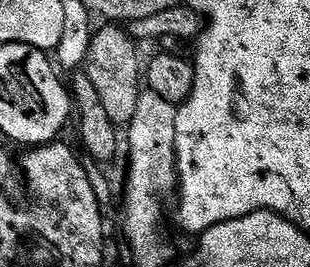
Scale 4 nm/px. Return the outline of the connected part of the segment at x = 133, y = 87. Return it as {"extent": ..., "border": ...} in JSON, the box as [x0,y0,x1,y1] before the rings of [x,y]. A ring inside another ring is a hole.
{"extent":[84,25,144,129],"border":[[[102,25],[93,32],[91,45],[84,64],[84,72],[92,79],[92,84],[99,90],[100,101],[104,101],[104,109],[108,112],[108,121],[112,121],[119,129],[129,128],[132,117],[136,113],[136,101],[140,101],[144,90],[144,63],[138,60],[139,44],[130,38],[129,30],[118,25]]]}

